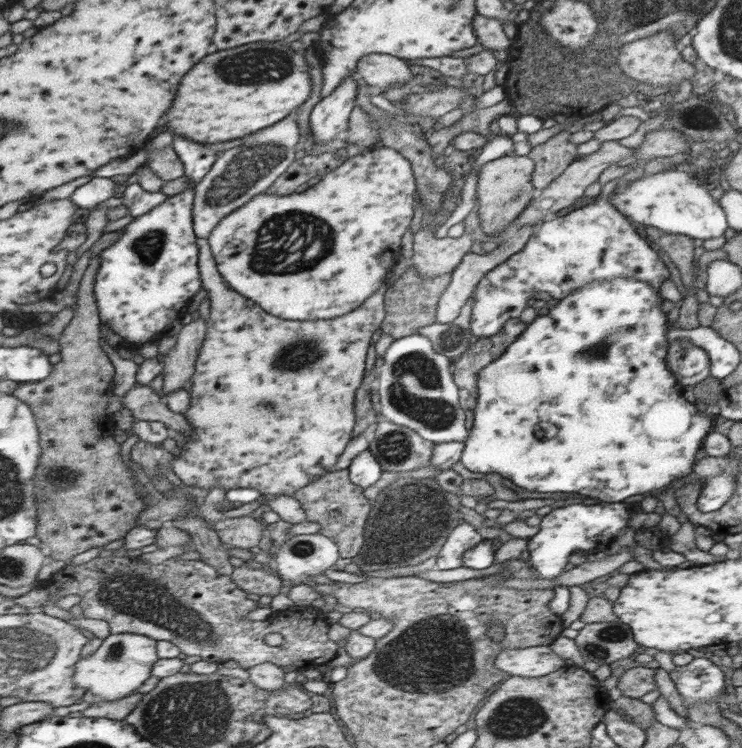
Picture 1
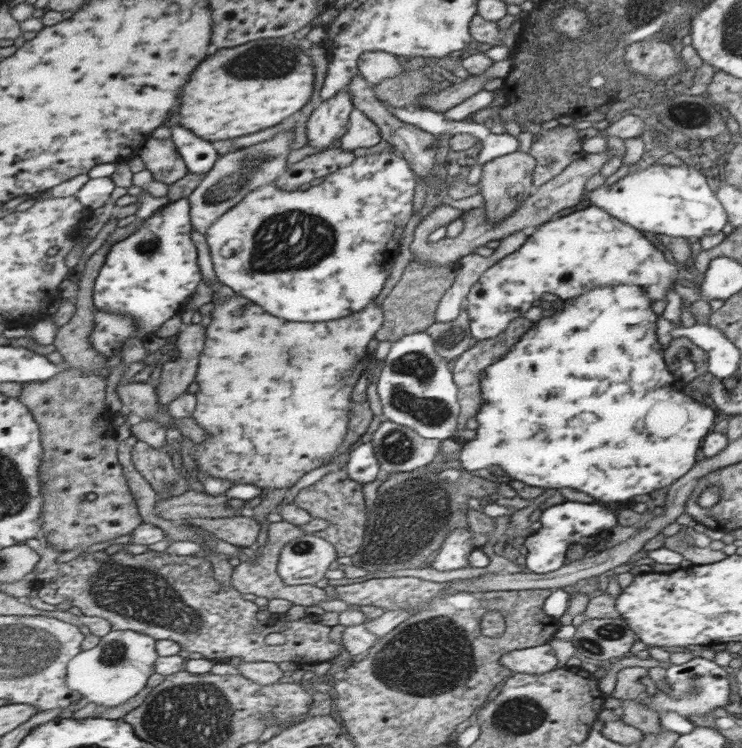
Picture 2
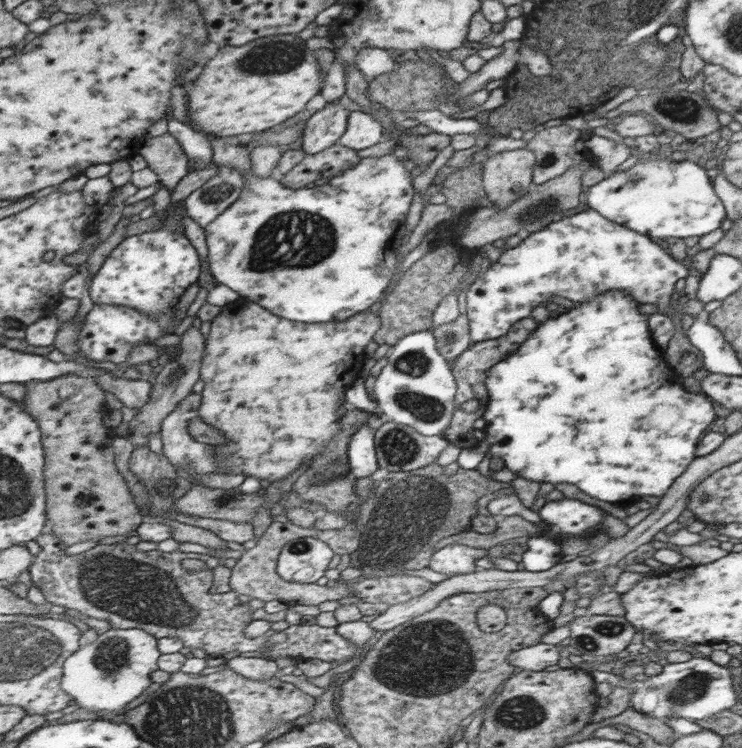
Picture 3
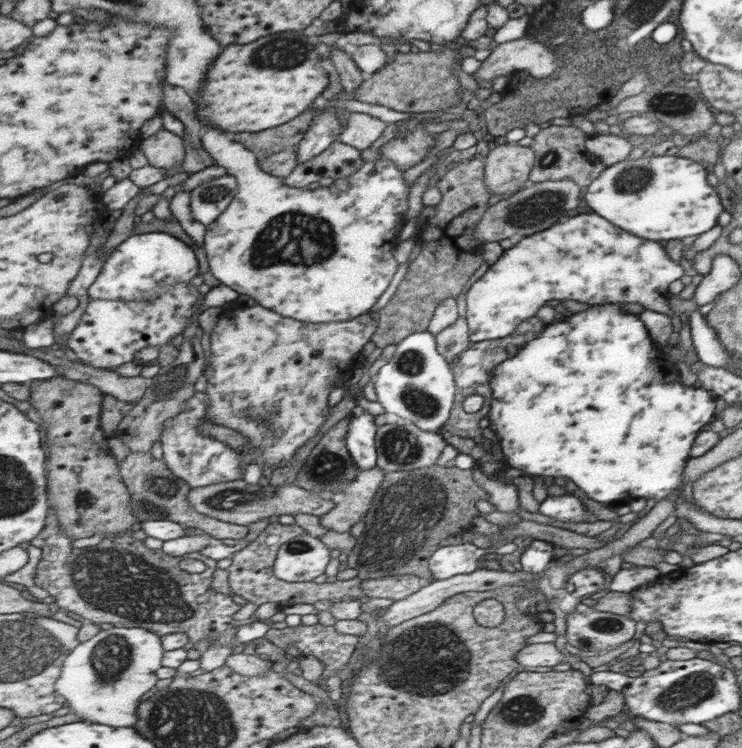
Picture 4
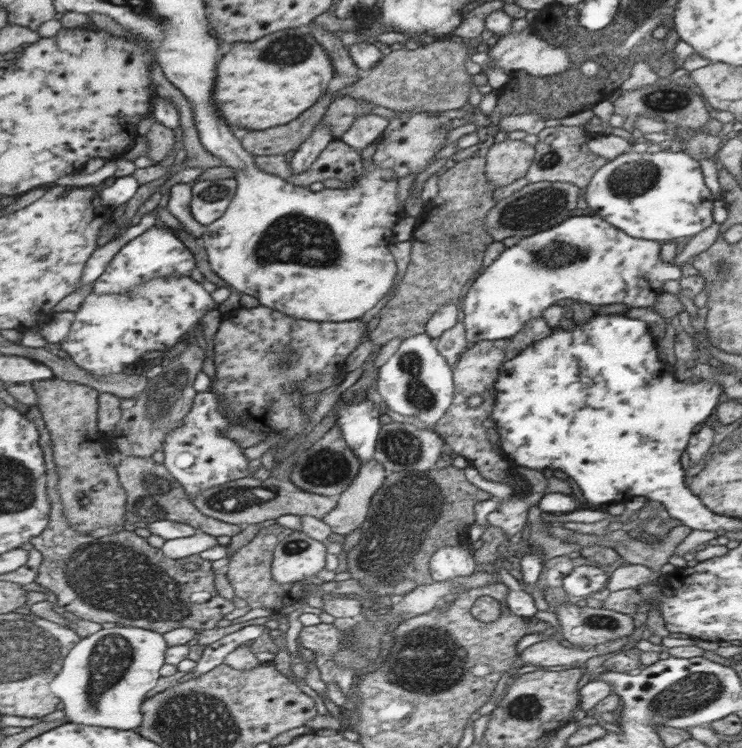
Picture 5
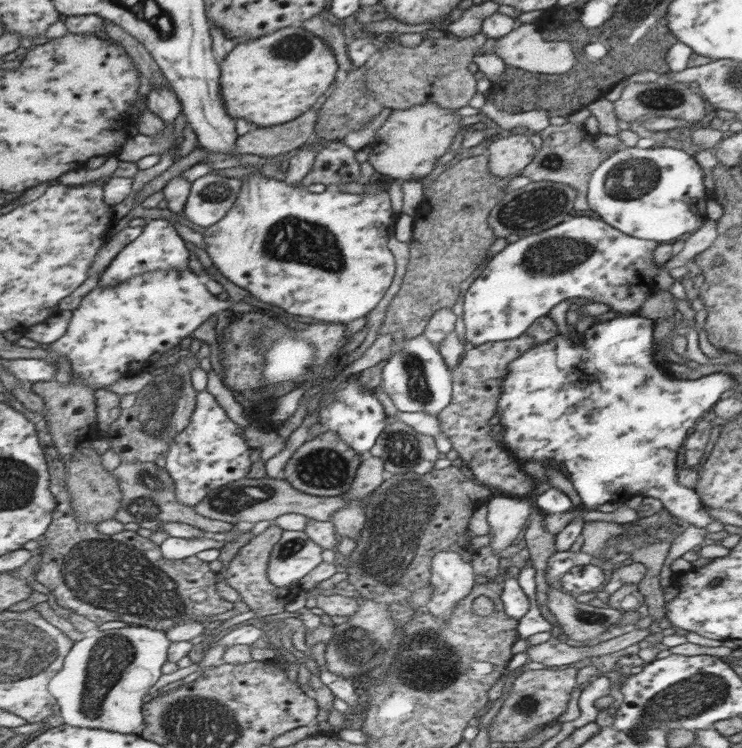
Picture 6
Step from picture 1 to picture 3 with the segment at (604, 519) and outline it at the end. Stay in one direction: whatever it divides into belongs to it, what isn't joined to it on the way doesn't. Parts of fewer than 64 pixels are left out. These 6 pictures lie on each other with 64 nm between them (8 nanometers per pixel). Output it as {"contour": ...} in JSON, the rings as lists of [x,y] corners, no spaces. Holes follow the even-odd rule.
{"contour":[[[558,500],[550,501],[546,503],[539,512],[541,520],[543,520],[548,526],[545,526],[546,530],[555,534],[554,537],[548,536],[536,536],[529,537],[528,550],[522,555],[522,564],[524,570],[528,572],[542,572],[550,570],[553,566],[560,563],[560,559],[563,556],[560,547],[560,537],[564,534],[570,534],[570,536],[582,536],[589,537],[593,535],[590,533],[590,528],[598,526],[604,522],[605,512],[598,510],[596,506],[590,506],[590,504],[584,504],[584,502],[578,502],[578,500]]]}

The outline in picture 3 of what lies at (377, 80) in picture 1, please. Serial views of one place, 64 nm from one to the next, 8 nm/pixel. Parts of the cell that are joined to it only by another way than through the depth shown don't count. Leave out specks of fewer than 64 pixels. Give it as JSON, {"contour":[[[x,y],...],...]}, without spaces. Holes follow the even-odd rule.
{"contour":[[[369,46],[358,51],[355,56],[355,66],[365,76],[366,80],[372,81],[380,74],[397,70],[398,63],[393,59],[394,54],[389,54],[384,48]]]}

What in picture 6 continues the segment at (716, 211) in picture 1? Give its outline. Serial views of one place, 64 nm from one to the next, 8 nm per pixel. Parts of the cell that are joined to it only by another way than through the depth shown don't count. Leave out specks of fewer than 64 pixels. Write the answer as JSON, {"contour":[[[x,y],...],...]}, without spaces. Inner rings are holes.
{"contour":[[[678,145],[653,146],[648,149],[624,147],[597,166],[588,185],[588,205],[603,222],[626,235],[658,244],[676,241],[683,234],[700,229],[707,222],[706,210],[702,207],[710,191],[703,183],[703,170],[695,158]]]}

